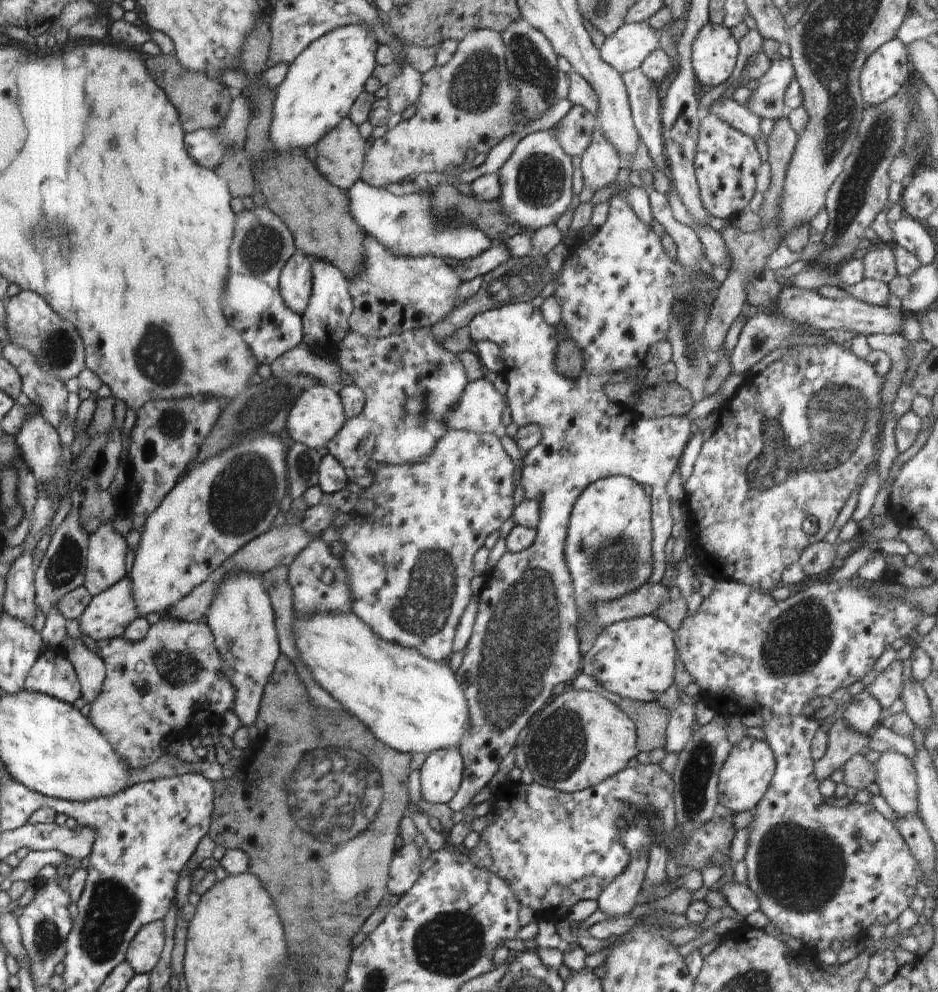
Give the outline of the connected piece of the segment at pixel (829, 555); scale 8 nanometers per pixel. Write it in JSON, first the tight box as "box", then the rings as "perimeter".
{"box":[799,541,837,577],"perimeter":[[[826,541],[808,545],[800,555],[799,564],[808,576],[826,577],[837,556],[836,546]]]}

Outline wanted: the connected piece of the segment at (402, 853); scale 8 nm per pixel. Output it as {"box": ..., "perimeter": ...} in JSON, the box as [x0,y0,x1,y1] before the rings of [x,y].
{"box":[388,842,421,895],"perimeter":[[[414,842],[396,850],[389,865],[388,894],[405,895],[416,882],[421,868],[419,850]]]}

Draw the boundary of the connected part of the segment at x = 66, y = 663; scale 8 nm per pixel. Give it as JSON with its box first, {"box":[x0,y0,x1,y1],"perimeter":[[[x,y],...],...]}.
{"box":[23,645,82,704],"perimeter":[[[42,645],[39,658],[25,678],[23,689],[78,704],[78,700],[82,700],[82,686],[72,662],[68,660],[66,647]]]}

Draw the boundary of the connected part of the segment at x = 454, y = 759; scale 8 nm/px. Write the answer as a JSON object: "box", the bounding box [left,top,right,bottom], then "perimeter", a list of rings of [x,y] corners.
{"box":[420,747,464,804],"perimeter":[[[446,747],[427,755],[420,769],[421,795],[434,804],[450,802],[464,772],[464,761],[456,747]]]}

